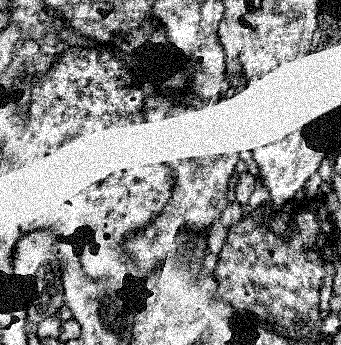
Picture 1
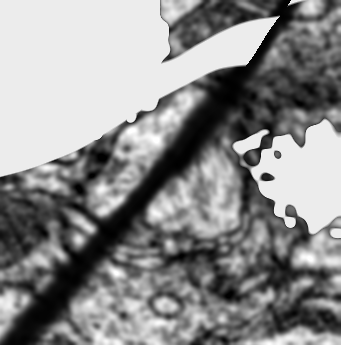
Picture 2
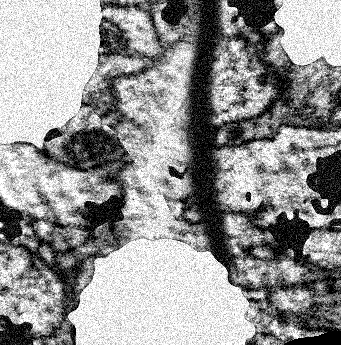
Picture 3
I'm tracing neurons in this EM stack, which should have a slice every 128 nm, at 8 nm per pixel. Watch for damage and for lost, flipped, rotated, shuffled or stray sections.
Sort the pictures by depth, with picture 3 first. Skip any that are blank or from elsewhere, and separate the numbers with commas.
3, 1, 2

